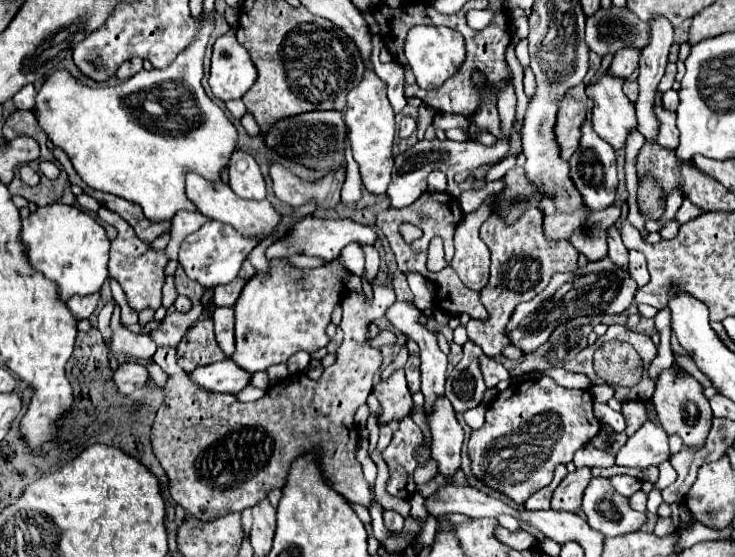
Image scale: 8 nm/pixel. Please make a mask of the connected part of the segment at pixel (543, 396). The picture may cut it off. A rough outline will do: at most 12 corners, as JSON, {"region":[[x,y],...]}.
{"region":[[507,387],[473,475],[523,505],[599,433],[589,391]]}

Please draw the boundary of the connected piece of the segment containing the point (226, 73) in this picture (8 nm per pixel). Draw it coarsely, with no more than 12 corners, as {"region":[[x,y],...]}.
{"region":[[227,31],[213,45],[209,77],[221,101],[255,83],[249,53]]}

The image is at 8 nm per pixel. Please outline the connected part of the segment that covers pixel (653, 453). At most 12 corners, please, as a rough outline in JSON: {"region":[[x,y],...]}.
{"region":[[653,421],[617,451],[615,465],[645,469],[669,459],[667,433]]}

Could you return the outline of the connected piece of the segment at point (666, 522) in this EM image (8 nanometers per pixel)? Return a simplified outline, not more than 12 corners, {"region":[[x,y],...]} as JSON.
{"region":[[659,517],[654,534],[664,537],[676,531],[671,518]]}

